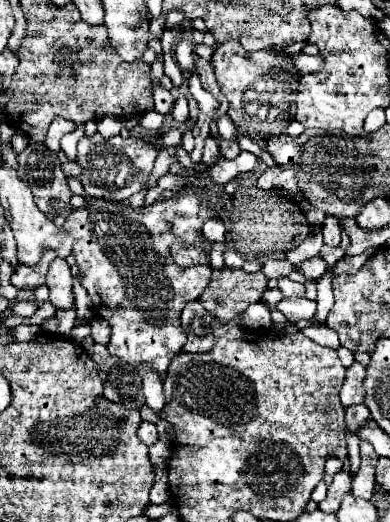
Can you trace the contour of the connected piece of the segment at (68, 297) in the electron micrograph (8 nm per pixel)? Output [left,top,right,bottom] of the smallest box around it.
[47,259,75,309]

